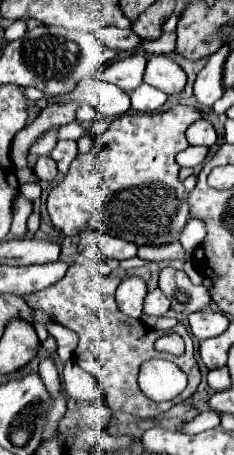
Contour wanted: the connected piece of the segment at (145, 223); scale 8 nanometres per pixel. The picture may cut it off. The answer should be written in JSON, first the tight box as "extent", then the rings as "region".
{"extent":[46,104,204,246],"region":[[[176,104],[174,108],[166,110],[166,112],[158,112],[158,114],[124,114],[116,120],[110,122],[110,128],[94,139],[92,152],[90,154],[78,154],[76,160],[70,164],[70,170],[68,174],[50,190],[48,194],[48,200],[46,200],[46,206],[48,206],[48,214],[50,214],[50,220],[52,224],[64,232],[66,236],[76,236],[80,234],[82,230],[100,230],[100,232],[106,232],[110,236],[116,236],[116,238],[122,238],[122,240],[128,240],[128,242],[134,242],[136,246],[162,246],[162,244],[172,244],[172,242],[178,242],[184,226],[188,224],[190,220],[190,204],[188,204],[188,198],[184,194],[184,184],[180,180],[180,164],[176,162],[176,154],[182,152],[184,148],[188,148],[188,140],[186,140],[186,130],[190,124],[194,124],[196,120],[200,120],[204,116],[204,112],[196,106],[188,106],[188,104]]]}

